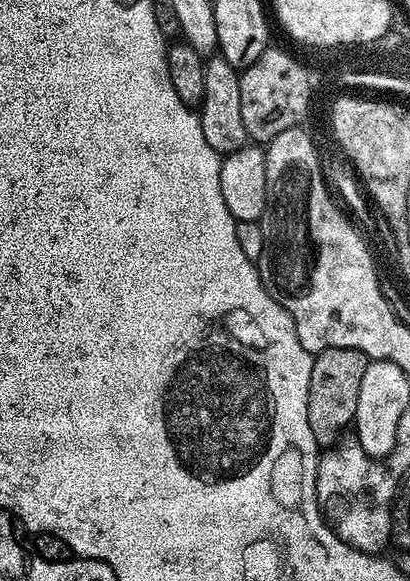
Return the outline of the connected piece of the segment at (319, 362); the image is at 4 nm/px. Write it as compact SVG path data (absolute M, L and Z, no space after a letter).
M326 348L313 357L308 415L312 440L317 447L331 447L341 437L339 434L344 428L355 423L358 392L362 389L362 375L365 374L369 361L361 350L354 348Z

